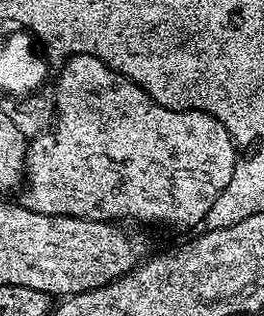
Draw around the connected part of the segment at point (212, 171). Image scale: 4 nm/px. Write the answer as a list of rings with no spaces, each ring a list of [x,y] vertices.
[[[79,53],[68,57],[58,70],[59,82],[53,85],[54,107],[57,110],[57,120],[46,132],[32,136],[27,147],[27,172],[25,188],[22,190],[21,203],[26,209],[44,213],[50,217],[80,217],[94,221],[113,221],[116,223],[131,223],[127,221],[156,221],[157,224],[176,225],[179,229],[187,229],[190,225],[206,222],[209,207],[217,203],[217,195],[229,187],[229,179],[233,179],[233,171],[237,160],[235,141],[225,131],[225,127],[213,115],[196,109],[170,109],[157,103],[137,83],[121,75],[116,69],[111,69],[101,59],[93,55]]]

